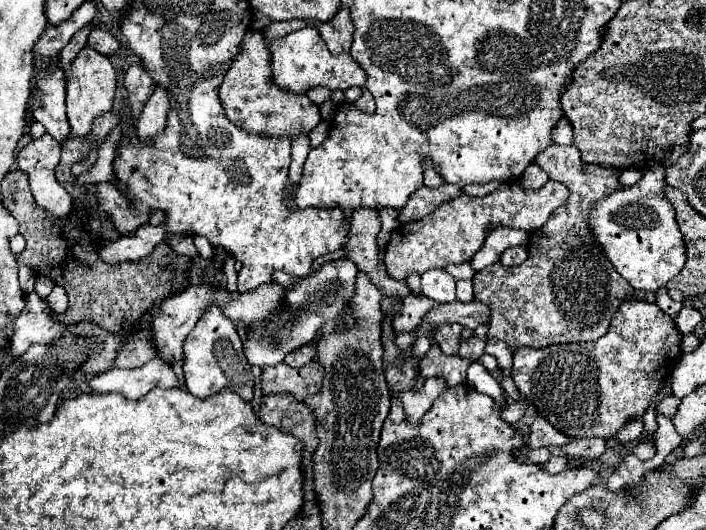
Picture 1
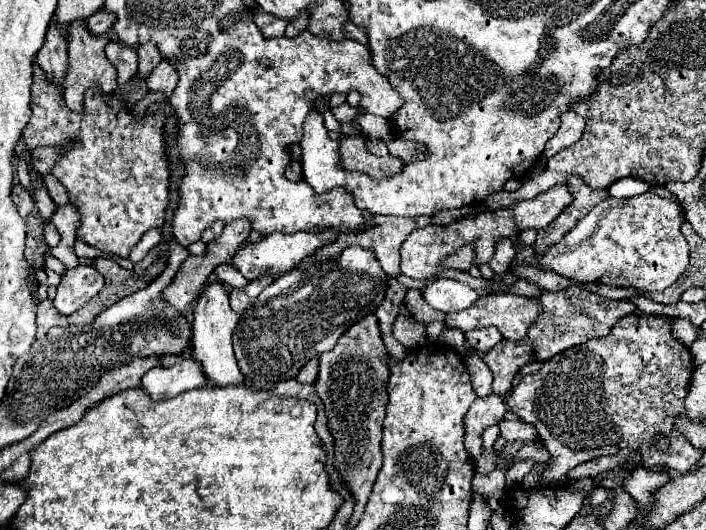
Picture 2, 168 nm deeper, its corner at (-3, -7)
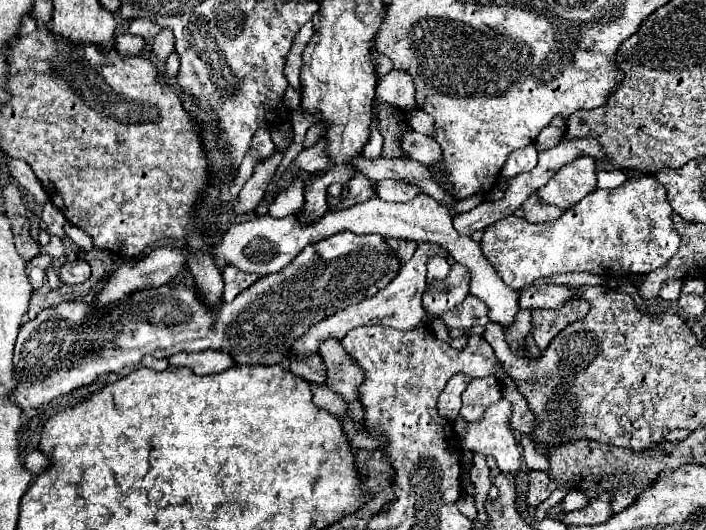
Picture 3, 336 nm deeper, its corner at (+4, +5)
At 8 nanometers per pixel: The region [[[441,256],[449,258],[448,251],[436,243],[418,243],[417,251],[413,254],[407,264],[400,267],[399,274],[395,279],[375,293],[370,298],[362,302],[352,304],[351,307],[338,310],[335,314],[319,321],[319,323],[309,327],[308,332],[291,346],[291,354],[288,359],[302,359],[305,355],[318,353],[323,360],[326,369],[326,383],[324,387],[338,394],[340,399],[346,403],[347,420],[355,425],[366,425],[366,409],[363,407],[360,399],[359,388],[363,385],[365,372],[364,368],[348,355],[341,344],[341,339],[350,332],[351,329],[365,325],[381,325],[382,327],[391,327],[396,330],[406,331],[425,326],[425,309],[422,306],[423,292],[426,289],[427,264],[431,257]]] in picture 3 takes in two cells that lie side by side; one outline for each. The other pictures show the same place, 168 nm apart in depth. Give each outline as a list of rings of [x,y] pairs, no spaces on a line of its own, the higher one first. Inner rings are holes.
[[[418,243],[417,251],[413,254],[411,260],[407,264],[400,267],[399,274],[395,279],[375,293],[370,298],[366,298],[362,302],[352,304],[351,307],[338,310],[335,314],[319,321],[319,323],[309,327],[308,332],[291,346],[291,354],[288,359],[302,359],[305,355],[318,353],[319,343],[326,339],[341,340],[350,332],[351,329],[365,325],[381,325],[382,327],[391,327],[396,330],[406,331],[425,326],[425,309],[422,306],[423,292],[426,289],[426,273],[427,264],[431,257],[441,256],[449,258],[448,251],[440,247],[436,243]]]
[[[323,340],[319,343],[318,354],[326,369],[324,387],[338,394],[346,403],[347,420],[355,425],[366,425],[366,409],[359,392],[365,377],[364,368],[344,351],[341,340]]]

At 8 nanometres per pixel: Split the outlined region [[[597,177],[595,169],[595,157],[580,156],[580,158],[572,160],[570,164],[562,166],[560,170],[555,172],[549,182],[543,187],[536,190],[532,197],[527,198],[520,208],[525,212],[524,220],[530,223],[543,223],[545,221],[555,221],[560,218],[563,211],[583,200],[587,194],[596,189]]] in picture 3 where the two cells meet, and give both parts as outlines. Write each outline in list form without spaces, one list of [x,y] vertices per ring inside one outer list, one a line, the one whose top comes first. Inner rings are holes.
[[[580,156],[570,164],[562,166],[551,176],[547,184],[536,190],[535,194],[538,195],[540,202],[567,211],[593,192],[596,185],[595,157]]]
[[[536,194],[527,198],[520,208],[523,208],[523,212],[525,212],[524,220],[530,223],[555,221],[557,218],[560,218],[564,211],[555,205],[540,202]]]

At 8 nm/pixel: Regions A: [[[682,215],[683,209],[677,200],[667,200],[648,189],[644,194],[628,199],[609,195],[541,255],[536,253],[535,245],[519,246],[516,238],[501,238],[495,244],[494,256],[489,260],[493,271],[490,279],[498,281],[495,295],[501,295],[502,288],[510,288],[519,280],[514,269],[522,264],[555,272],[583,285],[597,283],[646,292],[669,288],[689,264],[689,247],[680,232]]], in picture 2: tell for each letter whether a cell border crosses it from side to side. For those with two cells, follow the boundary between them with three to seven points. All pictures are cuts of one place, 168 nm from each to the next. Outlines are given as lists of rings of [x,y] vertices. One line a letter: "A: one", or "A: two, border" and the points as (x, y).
A: two, border (515, 242), (513, 258), (505, 270), (493, 273)

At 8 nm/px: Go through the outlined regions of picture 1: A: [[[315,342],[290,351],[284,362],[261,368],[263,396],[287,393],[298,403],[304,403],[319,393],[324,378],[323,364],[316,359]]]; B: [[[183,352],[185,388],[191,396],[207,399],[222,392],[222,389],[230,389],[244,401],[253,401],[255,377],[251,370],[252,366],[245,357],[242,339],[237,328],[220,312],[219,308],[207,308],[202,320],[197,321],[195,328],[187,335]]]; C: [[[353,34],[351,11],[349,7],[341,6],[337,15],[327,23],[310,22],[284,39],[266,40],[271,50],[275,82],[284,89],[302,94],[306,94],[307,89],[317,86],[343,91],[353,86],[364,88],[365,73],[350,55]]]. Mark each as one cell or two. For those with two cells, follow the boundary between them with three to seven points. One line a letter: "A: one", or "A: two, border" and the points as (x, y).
A: two, border (315, 358), (313, 357), (297, 367), (283, 362)
B: one
C: two, border (309, 25), (316, 30), (331, 53), (349, 52)

